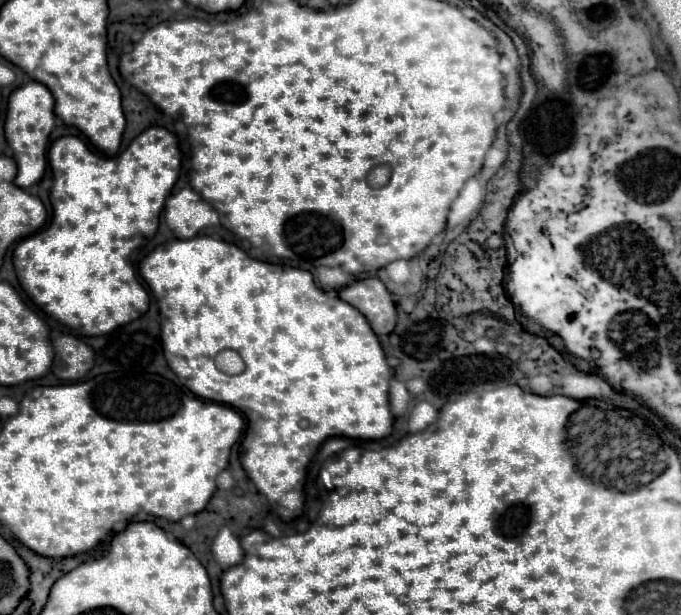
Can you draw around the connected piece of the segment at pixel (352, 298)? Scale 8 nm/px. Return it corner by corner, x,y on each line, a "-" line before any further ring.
379,278
357,280
351,286
341,288
339,296
367,318
377,336
393,332
397,324
397,310
389,290

